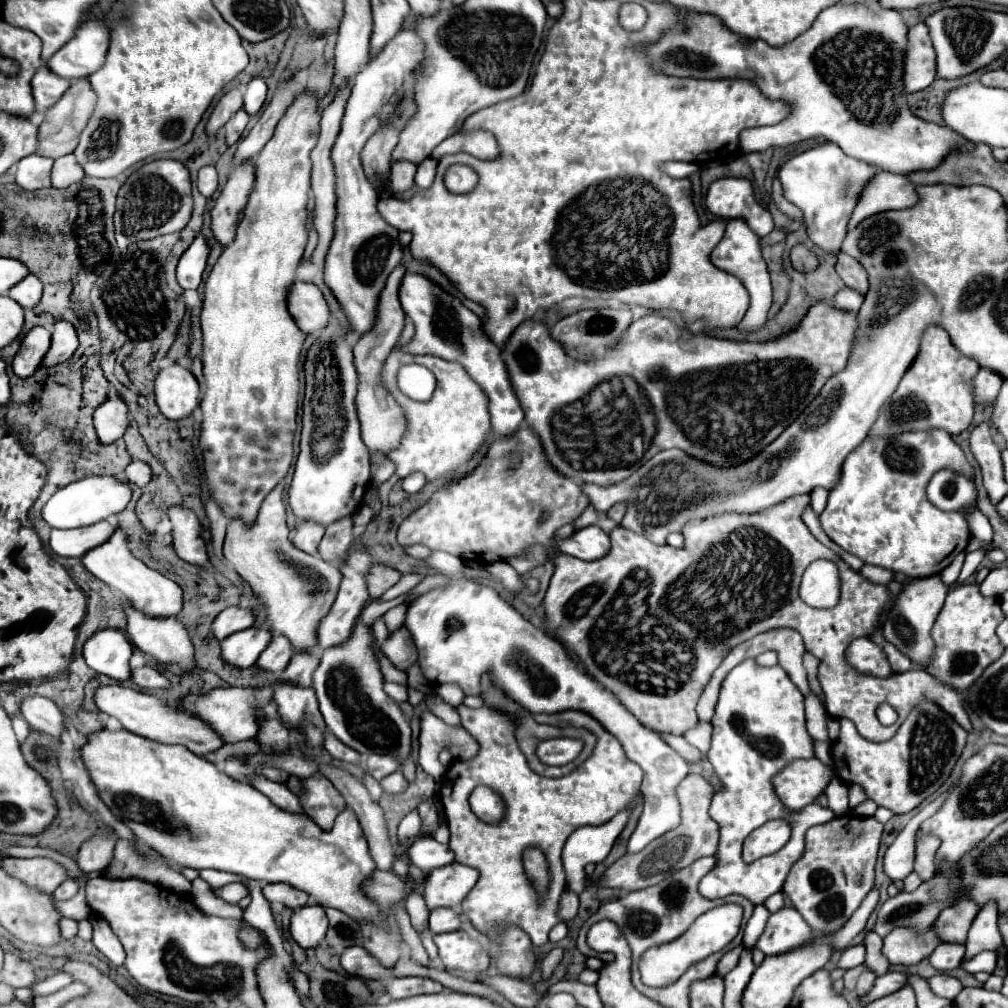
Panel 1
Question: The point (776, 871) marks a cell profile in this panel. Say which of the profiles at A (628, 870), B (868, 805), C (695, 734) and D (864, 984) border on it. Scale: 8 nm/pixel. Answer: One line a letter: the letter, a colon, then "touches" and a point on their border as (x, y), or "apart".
A: touches (715, 821)
B: apart
C: touches (711, 737)
D: apart

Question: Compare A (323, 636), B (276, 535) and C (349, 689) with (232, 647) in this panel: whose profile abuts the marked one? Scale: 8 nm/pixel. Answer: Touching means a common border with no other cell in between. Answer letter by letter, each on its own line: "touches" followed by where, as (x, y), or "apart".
A: apart
B: touches (269, 629)
C: apart

